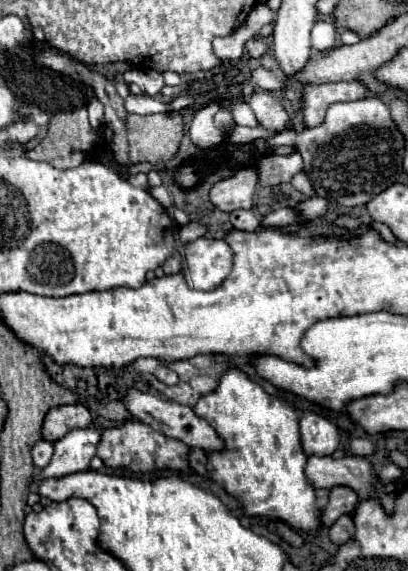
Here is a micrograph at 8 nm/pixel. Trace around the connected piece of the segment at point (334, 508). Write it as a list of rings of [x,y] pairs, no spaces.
[[[333,487],[331,495],[329,495],[329,503],[325,507],[325,515],[323,515],[325,527],[333,525],[333,521],[337,521],[337,517],[353,513],[357,503],[359,503],[359,497],[355,491],[351,491],[349,487]]]

